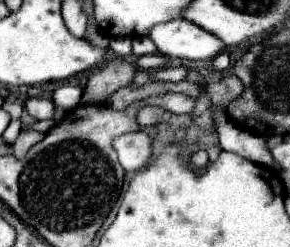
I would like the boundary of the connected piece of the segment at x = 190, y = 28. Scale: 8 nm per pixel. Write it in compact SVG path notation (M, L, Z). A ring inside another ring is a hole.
M184 18L154 26L148 36L154 40L160 54L180 60L212 60L226 48L218 36Z

